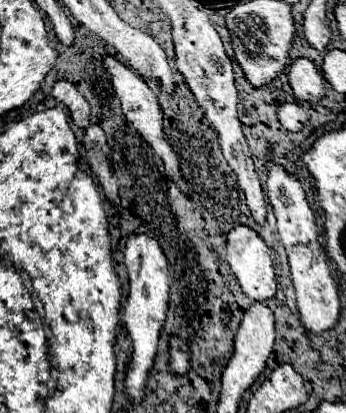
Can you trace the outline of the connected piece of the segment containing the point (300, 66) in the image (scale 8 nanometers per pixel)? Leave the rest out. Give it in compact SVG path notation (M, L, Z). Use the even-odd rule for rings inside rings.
M296 59L288 69L288 81L292 85L292 91L296 99L318 103L324 97L326 81L318 73L312 61L308 59Z

